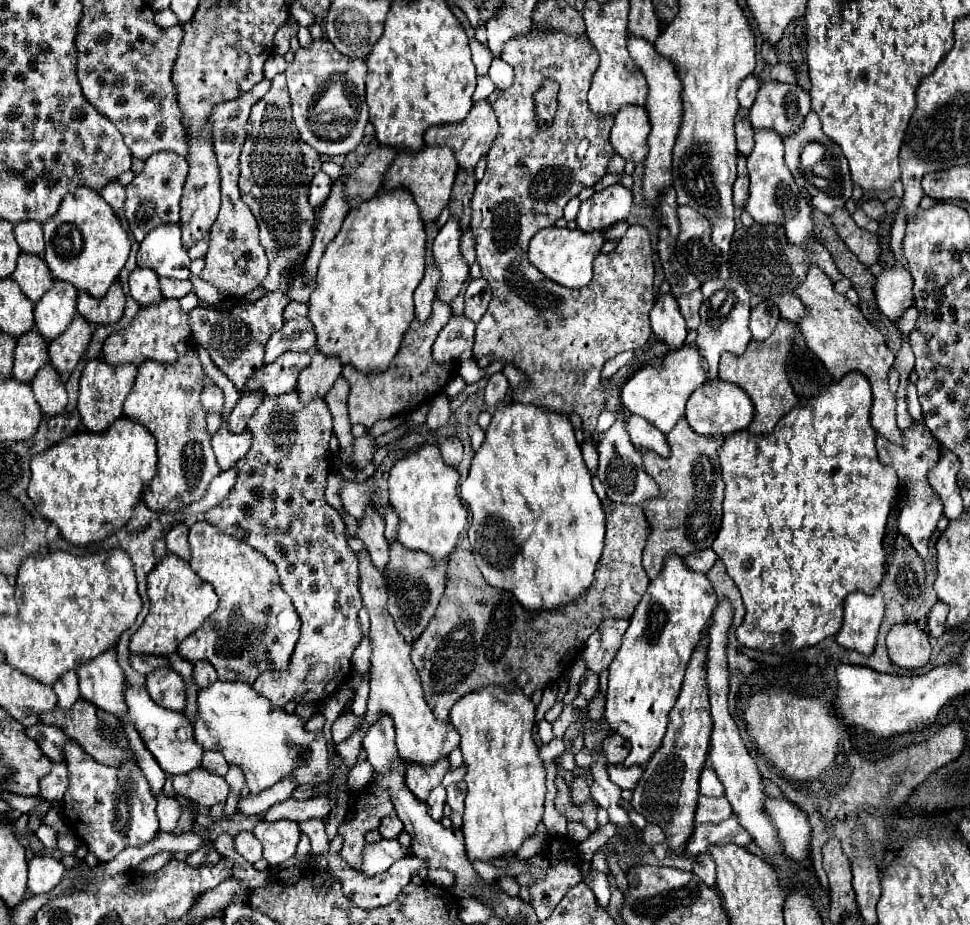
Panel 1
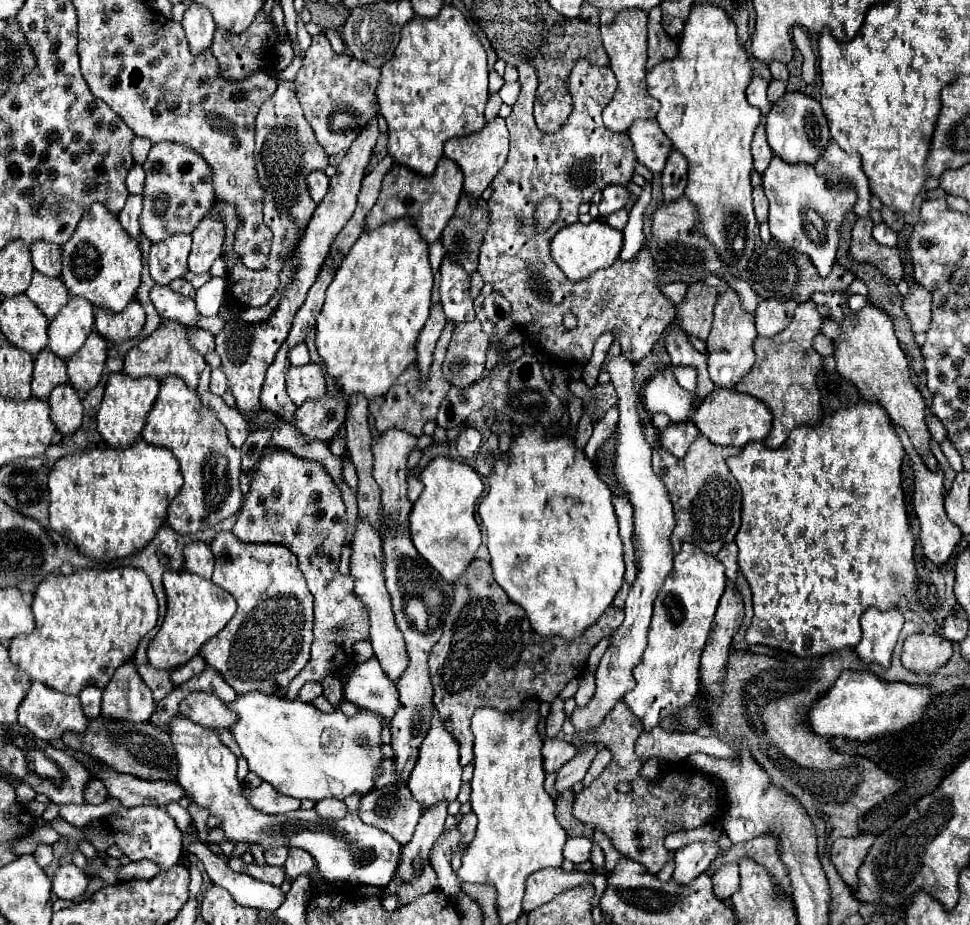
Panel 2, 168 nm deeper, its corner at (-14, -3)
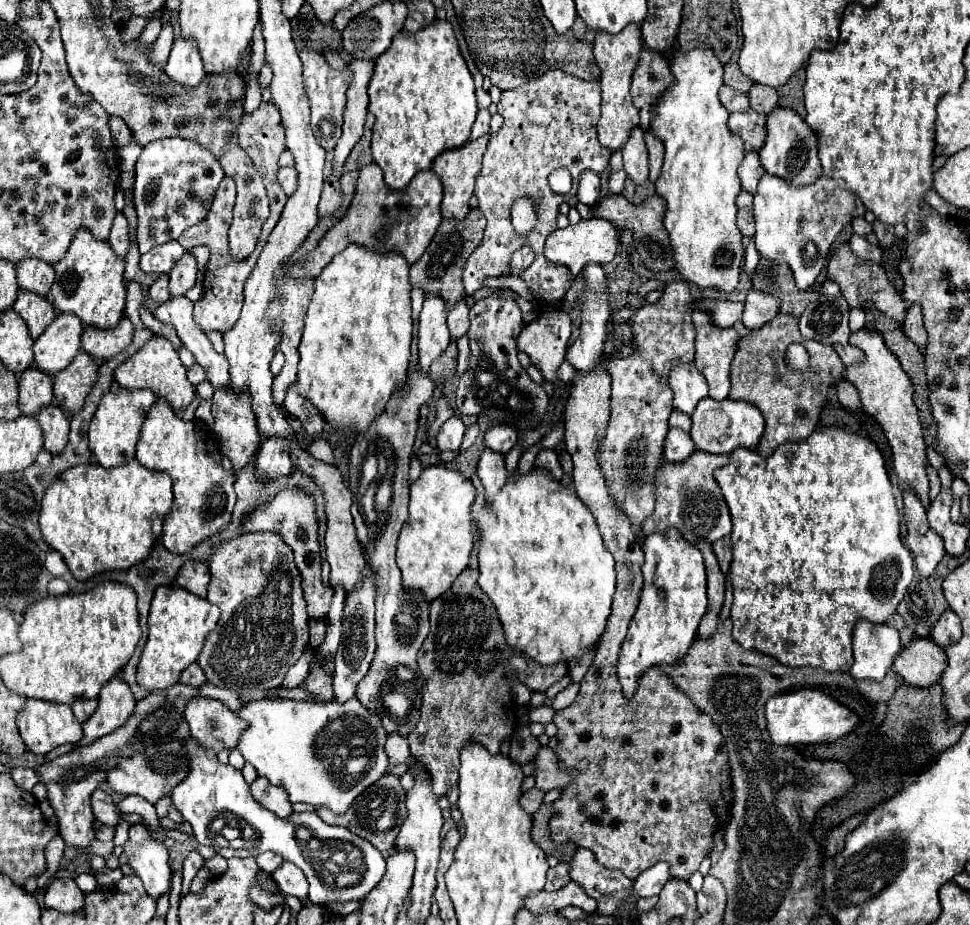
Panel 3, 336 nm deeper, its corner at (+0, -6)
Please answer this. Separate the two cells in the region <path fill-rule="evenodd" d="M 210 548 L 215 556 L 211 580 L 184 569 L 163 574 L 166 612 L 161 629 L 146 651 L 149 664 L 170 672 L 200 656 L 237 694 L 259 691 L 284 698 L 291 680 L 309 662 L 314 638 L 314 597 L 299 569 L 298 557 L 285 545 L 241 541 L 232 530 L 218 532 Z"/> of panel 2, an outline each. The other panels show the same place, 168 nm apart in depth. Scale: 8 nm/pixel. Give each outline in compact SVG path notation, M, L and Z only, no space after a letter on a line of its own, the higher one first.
M224 530L218 532L217 536L210 542L211 552L215 556L214 572L210 581L213 581L217 587L224 589L227 593L231 594L236 601L236 611L229 623L225 625L220 633L217 633L214 638L207 641L202 645L198 656L200 656L207 663L208 667L212 667L215 671L221 674L223 679L233 687L237 694L247 694L250 691L259 691L266 693L267 695L277 696L284 698L285 692L287 692L288 686L291 680L299 674L301 670L307 665L310 658L310 649L313 635L313 624L314 624L314 597L309 591L306 580L304 580L303 573L299 569L298 557L295 556L288 547L285 545L271 544L271 543L246 543L239 540L232 530Z
M184 569L164 573L162 583L166 594L166 612L163 625L148 645L146 655L152 667L170 672L193 660L193 657L198 656L202 645L225 628L236 611L236 601L213 581Z

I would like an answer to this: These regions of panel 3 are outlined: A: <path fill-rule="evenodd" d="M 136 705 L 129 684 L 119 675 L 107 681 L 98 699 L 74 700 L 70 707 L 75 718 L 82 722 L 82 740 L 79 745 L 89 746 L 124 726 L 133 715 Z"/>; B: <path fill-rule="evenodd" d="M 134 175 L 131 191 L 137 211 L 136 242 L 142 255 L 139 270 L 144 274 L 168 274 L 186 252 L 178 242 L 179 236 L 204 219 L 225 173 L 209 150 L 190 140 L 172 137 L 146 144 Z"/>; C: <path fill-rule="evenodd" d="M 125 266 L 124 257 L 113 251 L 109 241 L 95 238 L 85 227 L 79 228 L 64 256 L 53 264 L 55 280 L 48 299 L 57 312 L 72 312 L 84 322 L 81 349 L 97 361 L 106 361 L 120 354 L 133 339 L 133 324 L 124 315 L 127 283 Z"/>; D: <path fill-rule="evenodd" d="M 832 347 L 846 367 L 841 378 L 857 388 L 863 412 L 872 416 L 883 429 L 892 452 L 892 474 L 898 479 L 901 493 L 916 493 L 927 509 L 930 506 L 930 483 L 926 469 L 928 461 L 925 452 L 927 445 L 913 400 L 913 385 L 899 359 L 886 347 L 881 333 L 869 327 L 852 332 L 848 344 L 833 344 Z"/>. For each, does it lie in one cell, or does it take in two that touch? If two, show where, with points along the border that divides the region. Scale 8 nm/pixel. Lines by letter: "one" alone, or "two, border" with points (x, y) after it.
A: two, border (98, 699), (96, 708), (88, 719), (82, 723)
B: two, border (177, 240), (169, 239), (141, 254)
C: two, border (123, 314), (110, 327), (101, 328), (95, 325), (84, 325)
D: two, border (848, 343), (858, 348), (862, 352), (863, 358), (845, 366)

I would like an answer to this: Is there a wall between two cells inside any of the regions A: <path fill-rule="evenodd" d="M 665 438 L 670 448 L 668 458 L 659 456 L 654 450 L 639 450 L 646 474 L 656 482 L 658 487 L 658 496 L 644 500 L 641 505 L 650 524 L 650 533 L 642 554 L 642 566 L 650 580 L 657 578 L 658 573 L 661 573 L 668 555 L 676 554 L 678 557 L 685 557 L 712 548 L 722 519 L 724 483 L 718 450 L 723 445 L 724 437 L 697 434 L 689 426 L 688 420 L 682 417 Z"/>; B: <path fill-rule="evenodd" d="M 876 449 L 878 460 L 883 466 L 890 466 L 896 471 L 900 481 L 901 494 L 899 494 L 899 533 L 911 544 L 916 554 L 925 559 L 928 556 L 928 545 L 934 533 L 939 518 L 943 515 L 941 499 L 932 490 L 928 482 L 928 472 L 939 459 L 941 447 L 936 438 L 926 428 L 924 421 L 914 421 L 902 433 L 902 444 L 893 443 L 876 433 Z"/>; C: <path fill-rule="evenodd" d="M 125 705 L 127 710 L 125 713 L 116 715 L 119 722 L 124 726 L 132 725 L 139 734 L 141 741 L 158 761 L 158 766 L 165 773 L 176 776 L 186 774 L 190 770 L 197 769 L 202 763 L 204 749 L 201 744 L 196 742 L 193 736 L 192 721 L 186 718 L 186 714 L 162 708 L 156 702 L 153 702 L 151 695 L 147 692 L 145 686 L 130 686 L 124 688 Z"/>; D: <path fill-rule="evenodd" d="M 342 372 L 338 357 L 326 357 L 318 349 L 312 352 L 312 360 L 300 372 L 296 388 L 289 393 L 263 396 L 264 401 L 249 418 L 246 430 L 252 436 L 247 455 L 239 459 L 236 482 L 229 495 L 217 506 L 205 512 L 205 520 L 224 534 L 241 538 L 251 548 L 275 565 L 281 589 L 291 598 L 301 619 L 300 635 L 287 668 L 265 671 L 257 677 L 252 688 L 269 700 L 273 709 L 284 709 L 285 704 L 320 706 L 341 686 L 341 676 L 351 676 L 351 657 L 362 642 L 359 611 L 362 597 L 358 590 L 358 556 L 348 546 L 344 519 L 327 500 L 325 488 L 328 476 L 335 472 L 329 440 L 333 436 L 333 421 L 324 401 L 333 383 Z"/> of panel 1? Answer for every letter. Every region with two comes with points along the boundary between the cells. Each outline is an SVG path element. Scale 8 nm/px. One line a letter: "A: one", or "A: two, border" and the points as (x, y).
A: one
B: one
C: one
D: two, border (296, 387), (297, 396), (303, 403), (316, 398), (323, 399)

